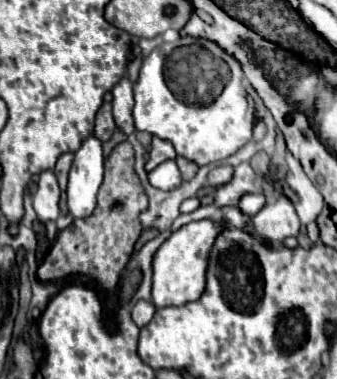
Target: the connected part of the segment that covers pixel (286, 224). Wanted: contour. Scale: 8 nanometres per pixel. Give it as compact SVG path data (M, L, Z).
M281 196L275 204L265 204L251 222L255 232L273 244L281 244L287 236L299 234L299 218L287 196Z

